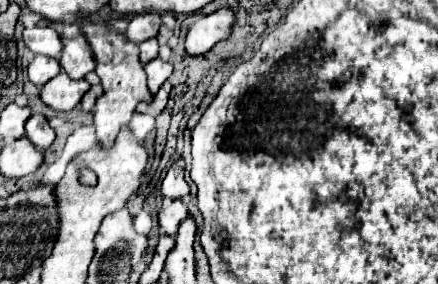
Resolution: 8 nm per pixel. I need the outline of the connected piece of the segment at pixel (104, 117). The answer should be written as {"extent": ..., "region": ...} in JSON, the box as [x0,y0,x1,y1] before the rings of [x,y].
{"extent":[82,22,152,148],"region":[[[84,22],[82,32],[84,36],[88,36],[88,42],[92,46],[94,60],[96,60],[96,74],[100,76],[104,86],[104,94],[96,100],[96,106],[94,106],[94,126],[96,126],[98,146],[112,148],[120,130],[130,124],[134,116],[134,108],[140,102],[150,102],[152,94],[146,86],[146,72],[138,60],[136,44],[130,44],[130,40],[126,40],[124,34],[118,34],[114,28],[104,24]]]}

